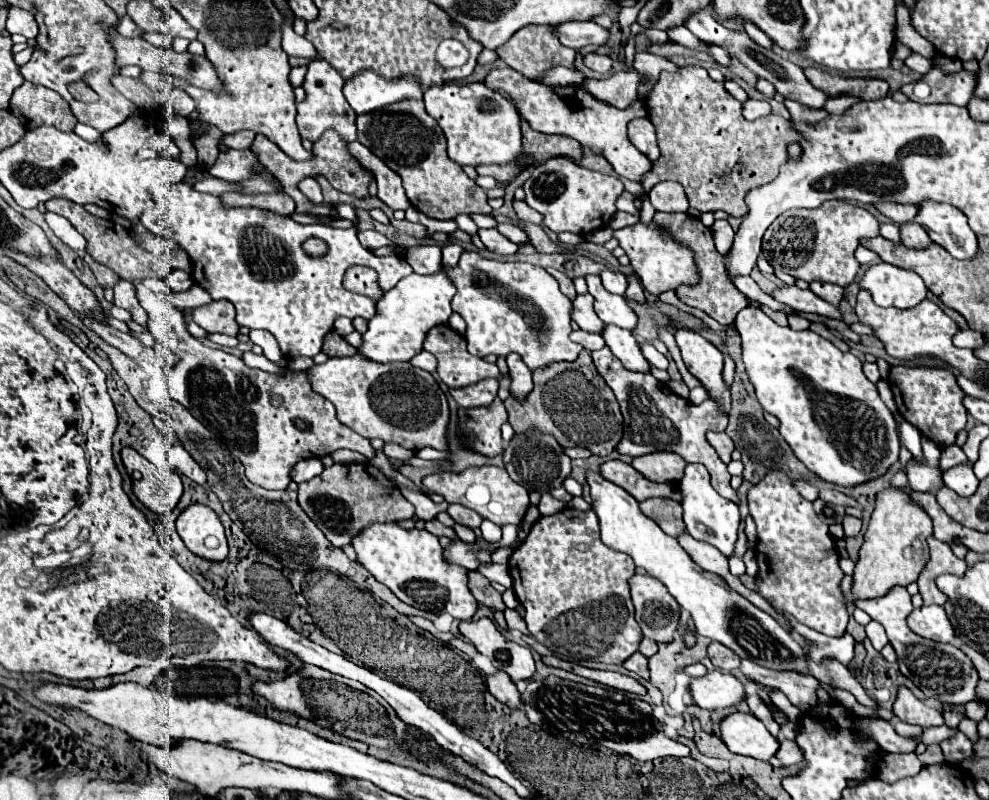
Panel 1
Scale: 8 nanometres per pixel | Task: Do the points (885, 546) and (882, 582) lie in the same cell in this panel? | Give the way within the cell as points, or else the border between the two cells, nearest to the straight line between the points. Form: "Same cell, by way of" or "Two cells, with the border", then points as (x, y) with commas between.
Same cell, by way of (880, 562)

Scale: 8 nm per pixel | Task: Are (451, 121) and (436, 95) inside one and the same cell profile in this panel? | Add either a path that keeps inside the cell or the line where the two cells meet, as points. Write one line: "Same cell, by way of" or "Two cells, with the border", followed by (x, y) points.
Same cell, by way of (454, 104)

